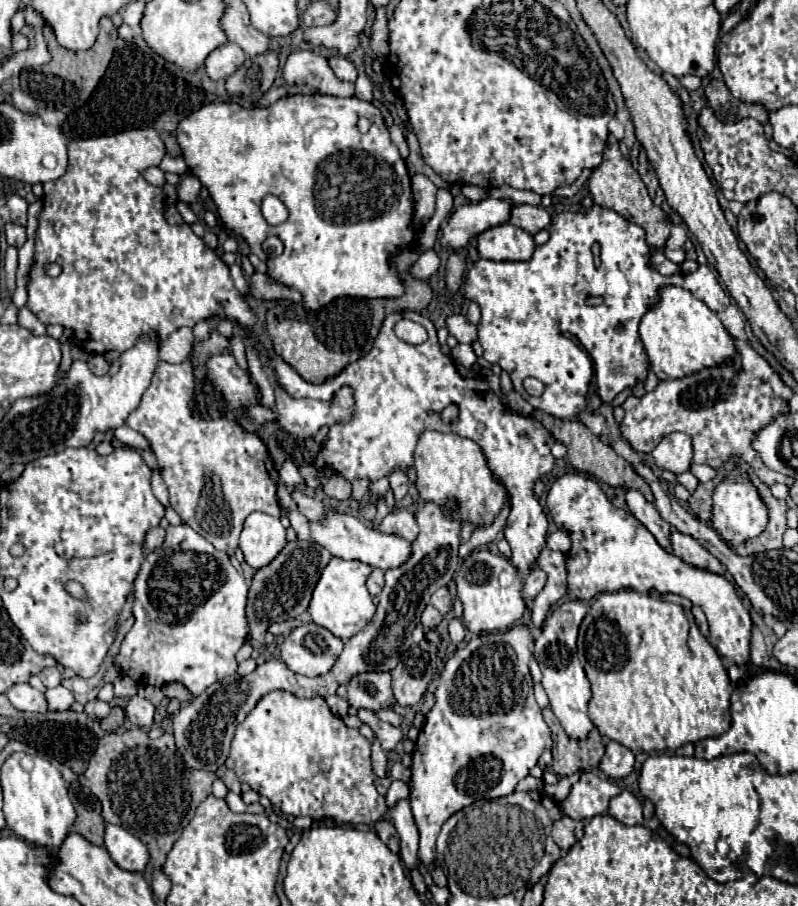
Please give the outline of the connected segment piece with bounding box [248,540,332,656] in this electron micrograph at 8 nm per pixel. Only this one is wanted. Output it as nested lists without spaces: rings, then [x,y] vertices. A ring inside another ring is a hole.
[[[294,540],[288,542],[282,552],[264,568],[256,570],[252,576],[252,584],[248,590],[248,626],[250,626],[250,644],[254,648],[254,656],[260,654],[264,646],[264,632],[274,622],[292,620],[306,612],[312,590],[324,570],[324,566],[330,562],[332,554],[318,544],[310,540]]]

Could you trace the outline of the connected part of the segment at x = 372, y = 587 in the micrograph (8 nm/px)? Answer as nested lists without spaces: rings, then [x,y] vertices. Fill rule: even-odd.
[[[374,568],[372,574],[370,574],[370,578],[368,578],[368,590],[370,590],[370,594],[378,596],[380,590],[382,590],[382,586],[384,586],[384,572]]]

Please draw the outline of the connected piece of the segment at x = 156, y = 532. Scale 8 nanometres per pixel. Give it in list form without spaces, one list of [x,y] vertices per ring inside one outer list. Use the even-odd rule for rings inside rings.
[[[152,528],[152,530],[148,530],[148,534],[146,534],[146,538],[144,538],[144,550],[146,552],[152,552],[156,546],[160,546],[162,542],[164,542],[164,536],[166,536],[166,532],[164,532],[164,528]]]

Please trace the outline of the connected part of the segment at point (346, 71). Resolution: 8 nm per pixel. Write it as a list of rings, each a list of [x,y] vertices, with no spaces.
[[[332,54],[332,56],[328,56],[328,64],[332,66],[334,74],[340,80],[350,80],[350,82],[356,80],[356,68],[354,68],[354,64],[348,58],[338,56],[338,54]]]

